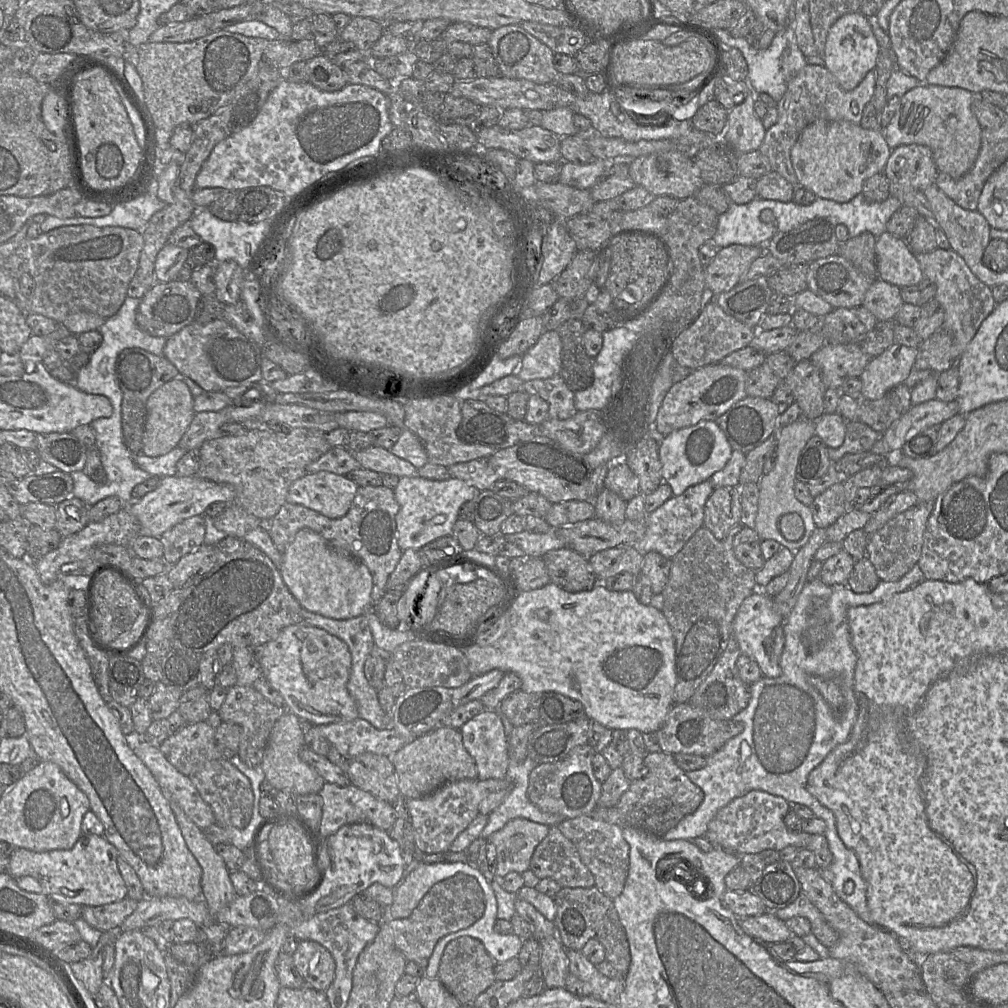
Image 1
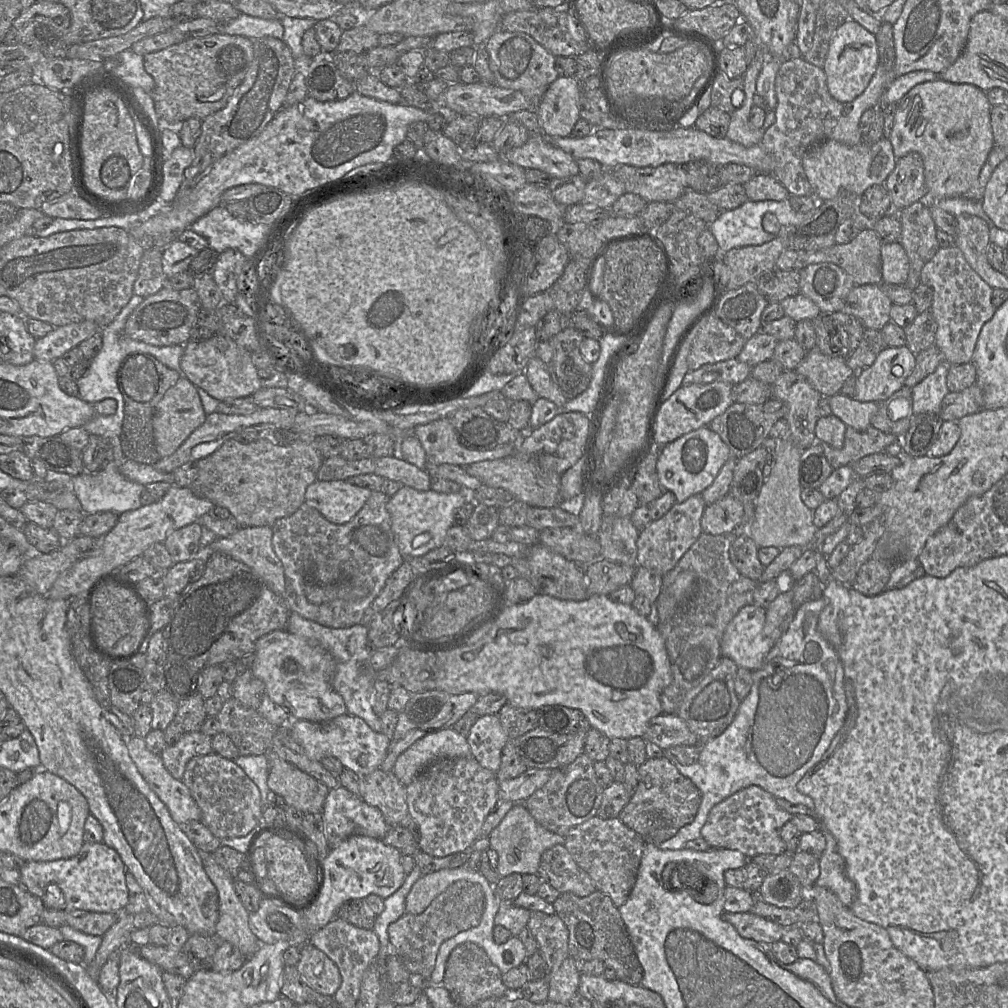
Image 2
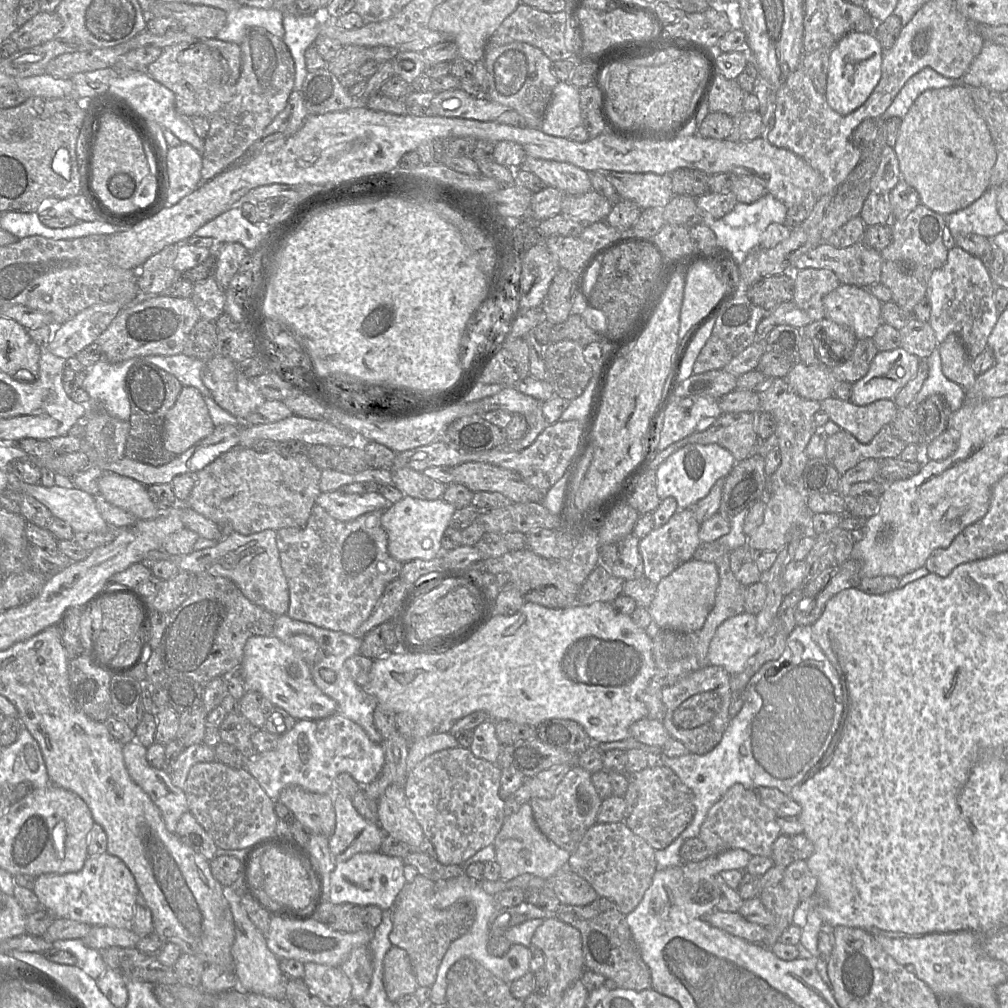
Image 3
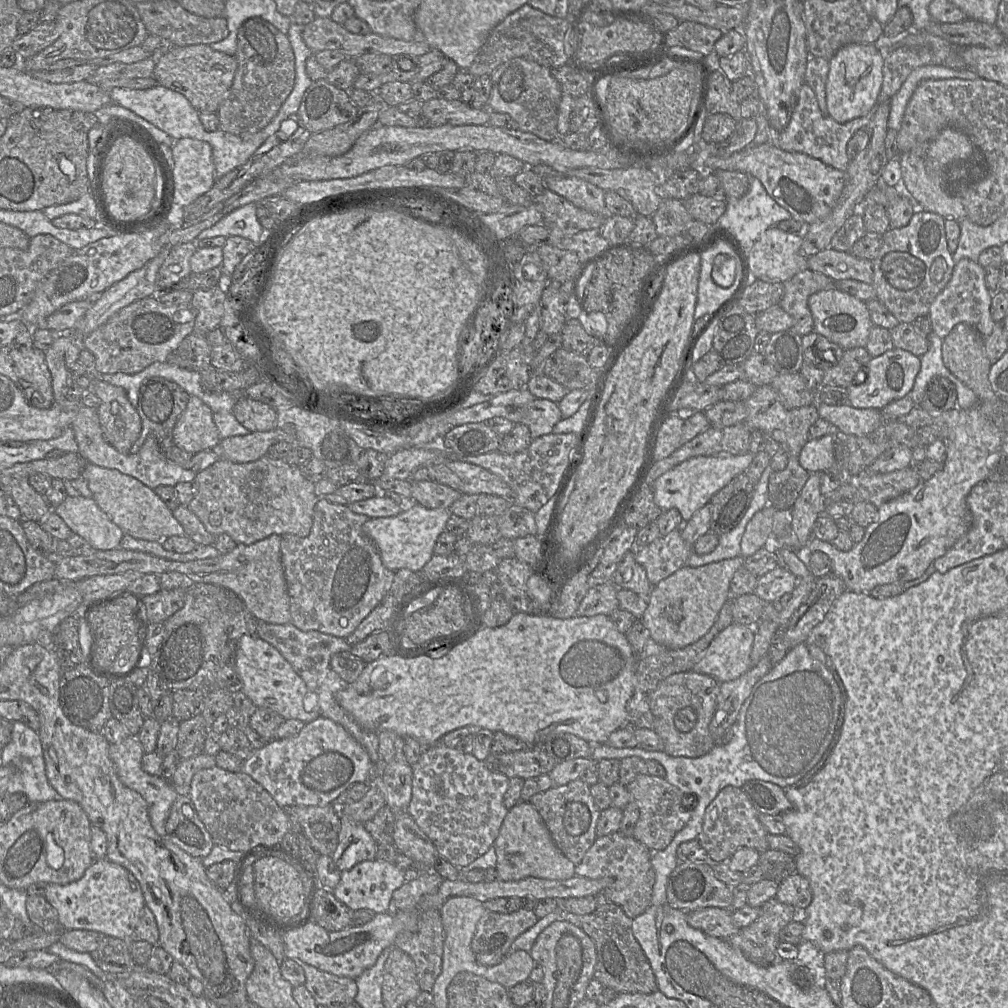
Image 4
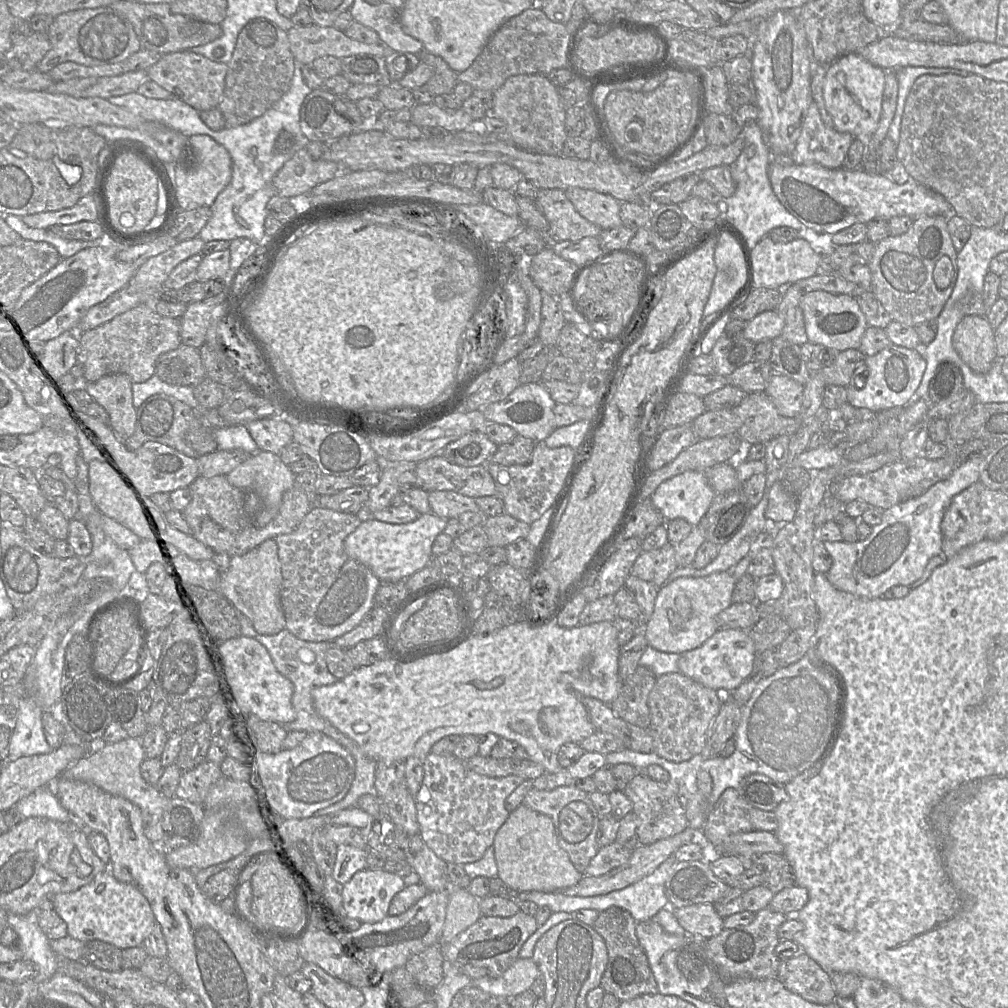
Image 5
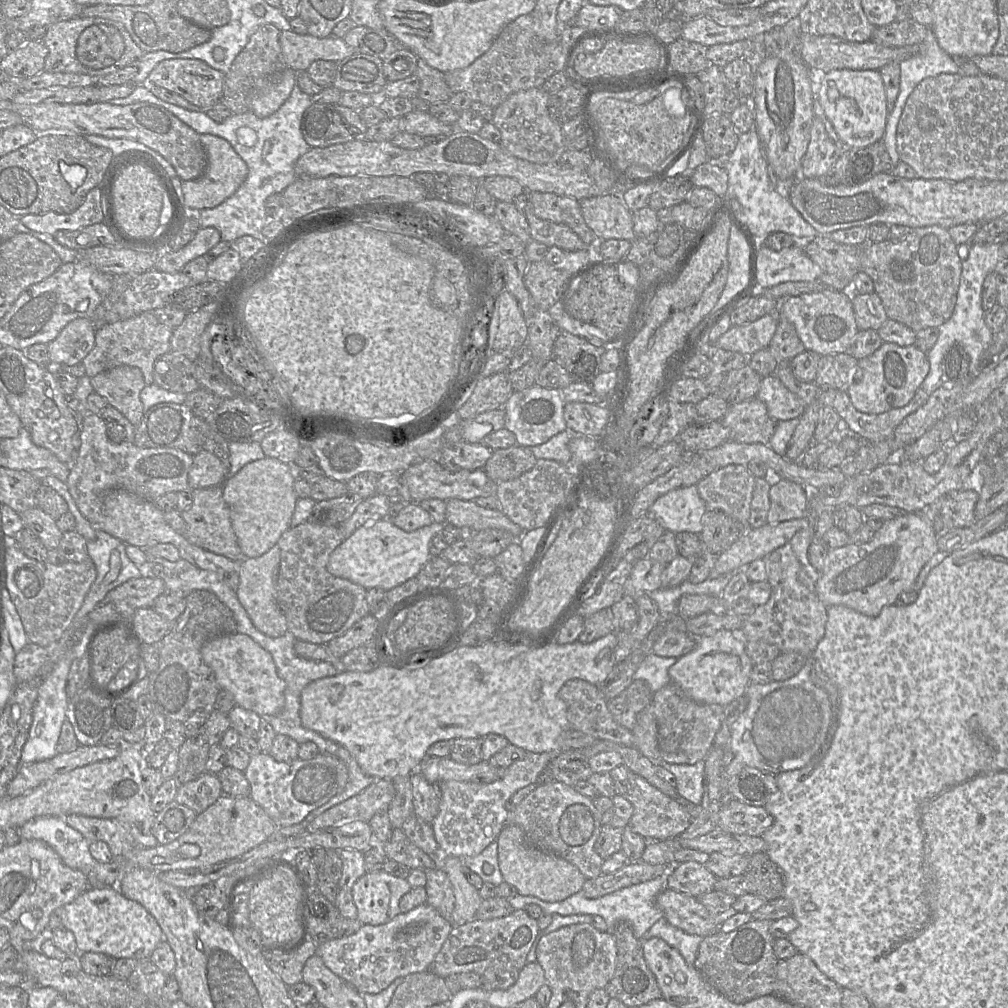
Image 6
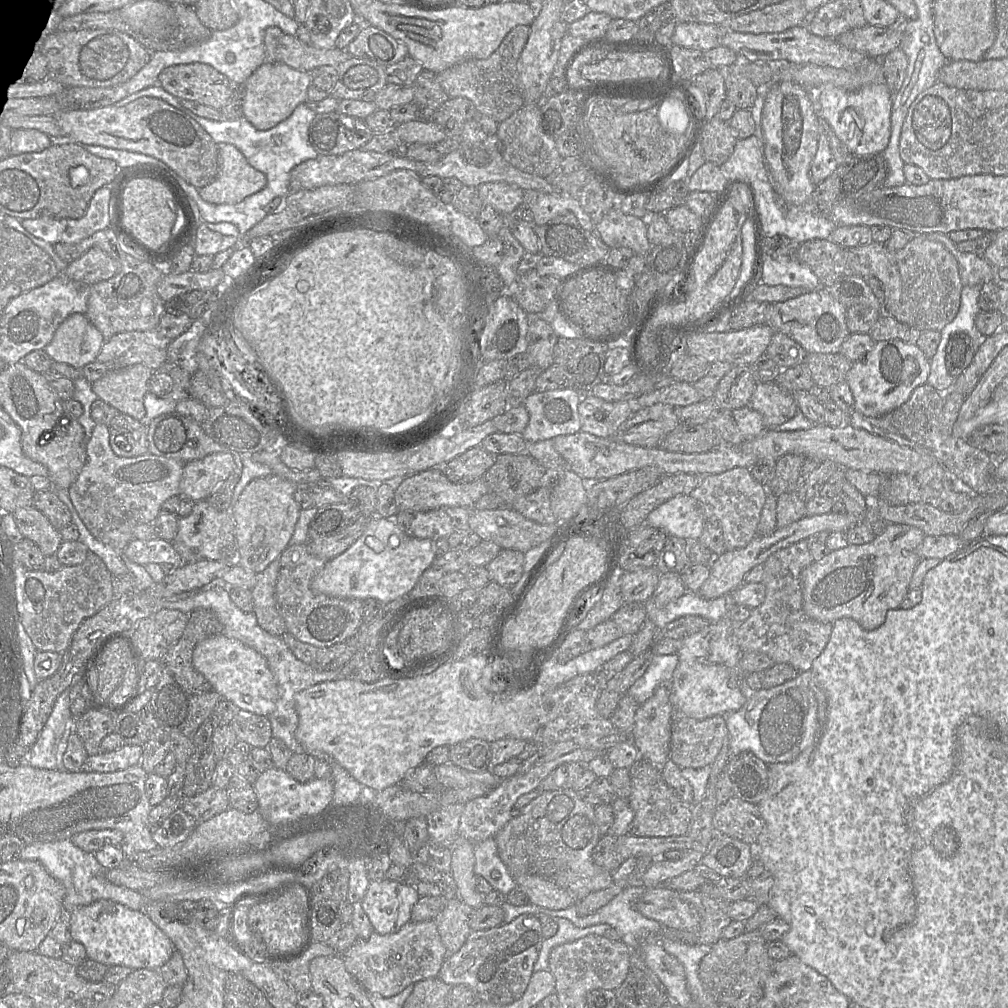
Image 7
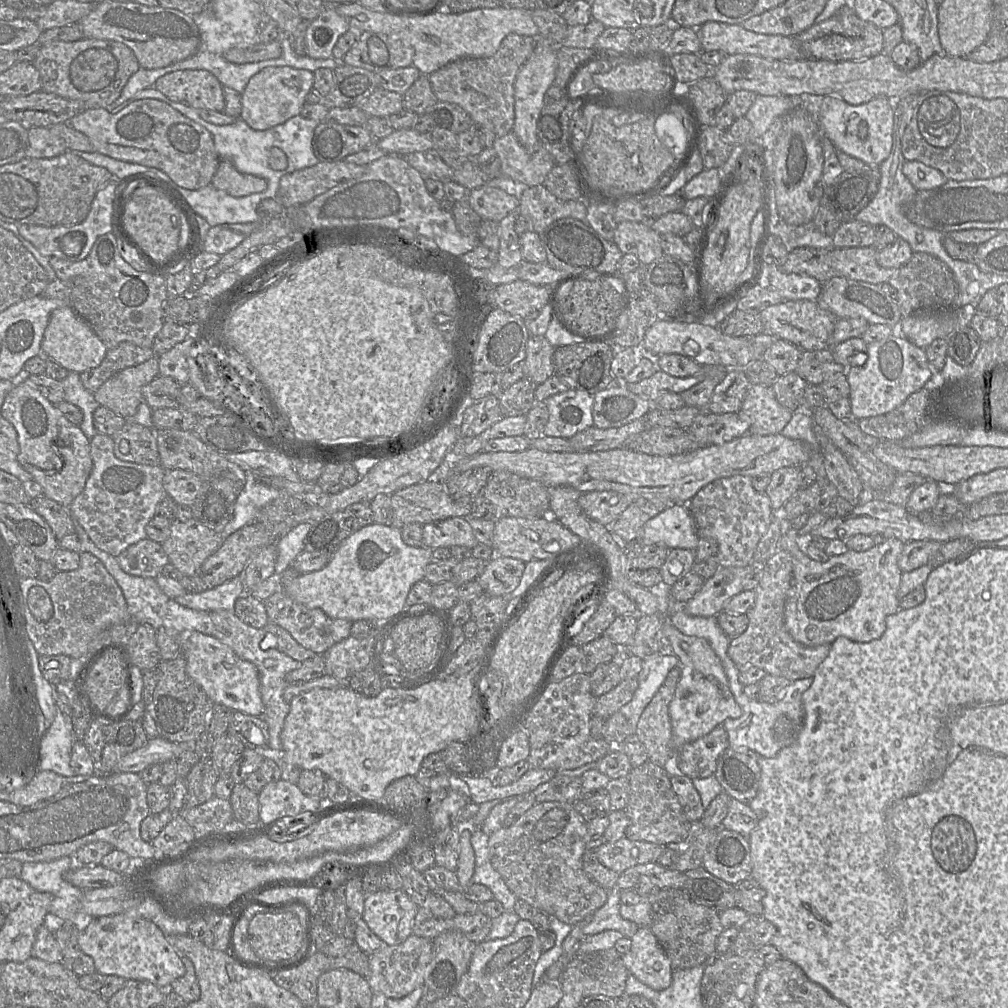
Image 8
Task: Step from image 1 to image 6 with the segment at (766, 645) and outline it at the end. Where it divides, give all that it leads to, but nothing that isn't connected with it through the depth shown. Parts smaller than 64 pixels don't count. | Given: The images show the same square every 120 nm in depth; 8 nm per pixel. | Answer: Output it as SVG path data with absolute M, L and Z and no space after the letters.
M719 630L709 636L696 637L693 651L677 659L669 669L671 683L690 699L704 704L726 706L744 696L751 682L753 662L746 653L746 641L731 630Z

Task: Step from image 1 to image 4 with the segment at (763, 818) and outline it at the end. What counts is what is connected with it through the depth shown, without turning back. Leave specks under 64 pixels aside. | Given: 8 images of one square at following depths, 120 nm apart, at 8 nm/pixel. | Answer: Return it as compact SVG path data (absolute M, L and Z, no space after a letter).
M724 787L706 808L702 831L696 838L708 853L710 863L716 864L728 861L740 848L754 848L759 852L769 849L769 832L760 822L759 814L742 787Z

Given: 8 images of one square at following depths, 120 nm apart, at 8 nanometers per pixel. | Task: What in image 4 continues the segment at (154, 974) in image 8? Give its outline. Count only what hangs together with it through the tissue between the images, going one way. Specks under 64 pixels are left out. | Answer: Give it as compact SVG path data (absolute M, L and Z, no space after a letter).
M107 858L95 859L84 875L69 884L46 884L44 897L57 911L63 930L91 930L130 941L142 915L145 900L138 880Z

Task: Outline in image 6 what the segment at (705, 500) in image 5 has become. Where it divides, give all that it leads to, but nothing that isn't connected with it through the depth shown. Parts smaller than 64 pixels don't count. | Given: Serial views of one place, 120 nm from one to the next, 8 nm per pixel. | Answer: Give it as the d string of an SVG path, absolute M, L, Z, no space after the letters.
M691 485L673 489L660 496L647 513L665 531L700 534L703 527L702 519L707 510L697 486Z

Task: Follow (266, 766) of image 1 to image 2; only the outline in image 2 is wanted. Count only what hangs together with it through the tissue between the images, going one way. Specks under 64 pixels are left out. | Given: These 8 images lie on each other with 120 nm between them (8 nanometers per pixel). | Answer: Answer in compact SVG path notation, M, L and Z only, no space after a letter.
M271 752L267 753L269 773L267 784L285 803L303 814L322 813L329 788L309 774Z

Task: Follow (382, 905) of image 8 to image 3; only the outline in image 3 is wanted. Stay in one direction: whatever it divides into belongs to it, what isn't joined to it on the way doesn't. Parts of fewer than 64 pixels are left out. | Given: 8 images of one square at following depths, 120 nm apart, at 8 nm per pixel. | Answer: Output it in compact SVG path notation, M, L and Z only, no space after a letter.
M380 851L355 854L336 864L333 872L326 876L327 901L333 904L351 903L360 907L375 905L382 911L392 910L399 892L406 884L404 866L403 859L384 855Z

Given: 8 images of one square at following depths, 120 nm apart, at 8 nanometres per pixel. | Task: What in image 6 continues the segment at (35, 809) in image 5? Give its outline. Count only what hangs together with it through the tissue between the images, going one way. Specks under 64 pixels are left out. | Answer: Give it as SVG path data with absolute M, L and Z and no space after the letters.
M43 816L31 819L19 828L19 836L20 839L41 840L48 844L66 866L87 876L89 887L107 886L96 881L97 861L90 853L90 842L70 827L64 817Z

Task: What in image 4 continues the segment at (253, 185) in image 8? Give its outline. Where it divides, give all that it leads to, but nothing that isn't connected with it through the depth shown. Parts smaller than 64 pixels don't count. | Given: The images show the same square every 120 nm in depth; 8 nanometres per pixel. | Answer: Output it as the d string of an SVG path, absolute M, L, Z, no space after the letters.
M182 138L172 146L175 204L185 207L216 182L212 147L207 142Z

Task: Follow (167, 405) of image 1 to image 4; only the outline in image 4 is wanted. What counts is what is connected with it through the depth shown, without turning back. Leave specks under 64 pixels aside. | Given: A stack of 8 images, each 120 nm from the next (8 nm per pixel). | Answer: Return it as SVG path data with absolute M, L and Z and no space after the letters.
M196 396L189 397L172 436L177 447L191 454L211 450L221 441L212 410Z

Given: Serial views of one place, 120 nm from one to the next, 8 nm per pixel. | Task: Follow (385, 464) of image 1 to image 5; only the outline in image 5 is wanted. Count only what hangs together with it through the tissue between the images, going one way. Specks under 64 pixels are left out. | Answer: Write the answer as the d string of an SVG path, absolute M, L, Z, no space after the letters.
M430 491L428 501L431 512L446 520L458 518L467 511L480 511L473 498L453 491Z

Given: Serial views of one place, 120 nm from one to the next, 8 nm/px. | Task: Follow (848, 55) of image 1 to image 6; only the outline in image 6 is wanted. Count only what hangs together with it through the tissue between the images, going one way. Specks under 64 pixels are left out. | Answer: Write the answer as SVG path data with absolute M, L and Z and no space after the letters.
M836 69L824 74L813 72L813 75L816 96L842 146L864 148L883 140L888 111L885 88L878 70Z

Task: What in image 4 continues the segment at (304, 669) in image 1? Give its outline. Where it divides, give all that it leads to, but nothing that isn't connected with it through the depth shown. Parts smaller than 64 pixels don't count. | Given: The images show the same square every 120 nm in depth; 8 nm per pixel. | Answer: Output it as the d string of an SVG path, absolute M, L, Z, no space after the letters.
M243 635L236 649L236 674L243 683L242 691L256 707L268 708L285 720L295 719L305 724L320 717L320 709L307 712L304 699L309 693L304 680L272 644L257 635Z

